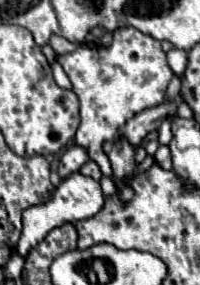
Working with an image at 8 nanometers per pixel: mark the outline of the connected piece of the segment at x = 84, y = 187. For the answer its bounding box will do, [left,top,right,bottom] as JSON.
[16,171,104,255]

